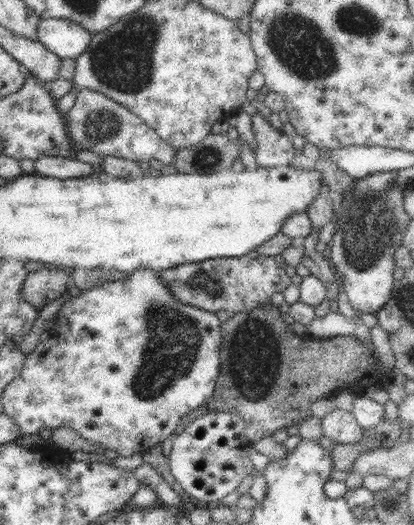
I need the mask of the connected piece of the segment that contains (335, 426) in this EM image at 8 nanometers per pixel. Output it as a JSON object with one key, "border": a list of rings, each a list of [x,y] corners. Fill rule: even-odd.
{"border":[[[333,410],[320,420],[321,434],[336,444],[353,445],[361,441],[361,428],[350,412]]]}

